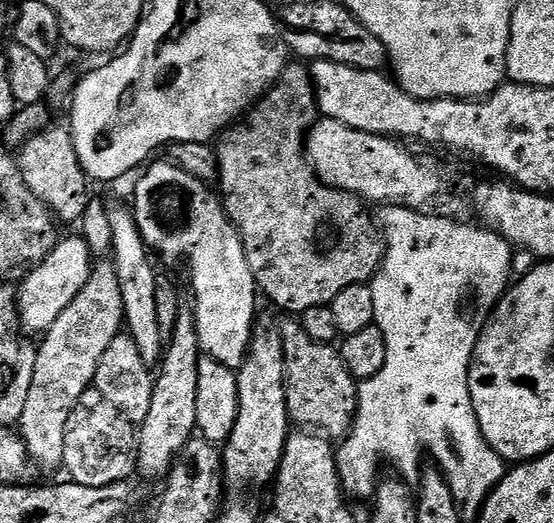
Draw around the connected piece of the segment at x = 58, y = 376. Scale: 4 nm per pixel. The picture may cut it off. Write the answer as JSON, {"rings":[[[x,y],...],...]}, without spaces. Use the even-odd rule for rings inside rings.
{"rings":[[[97,261],[86,286],[55,319],[54,326],[48,328],[37,347],[34,377],[18,430],[29,457],[39,469],[58,470],[63,465],[69,418],[82,394],[95,383],[98,362],[124,325],[121,283],[115,263]]]}

